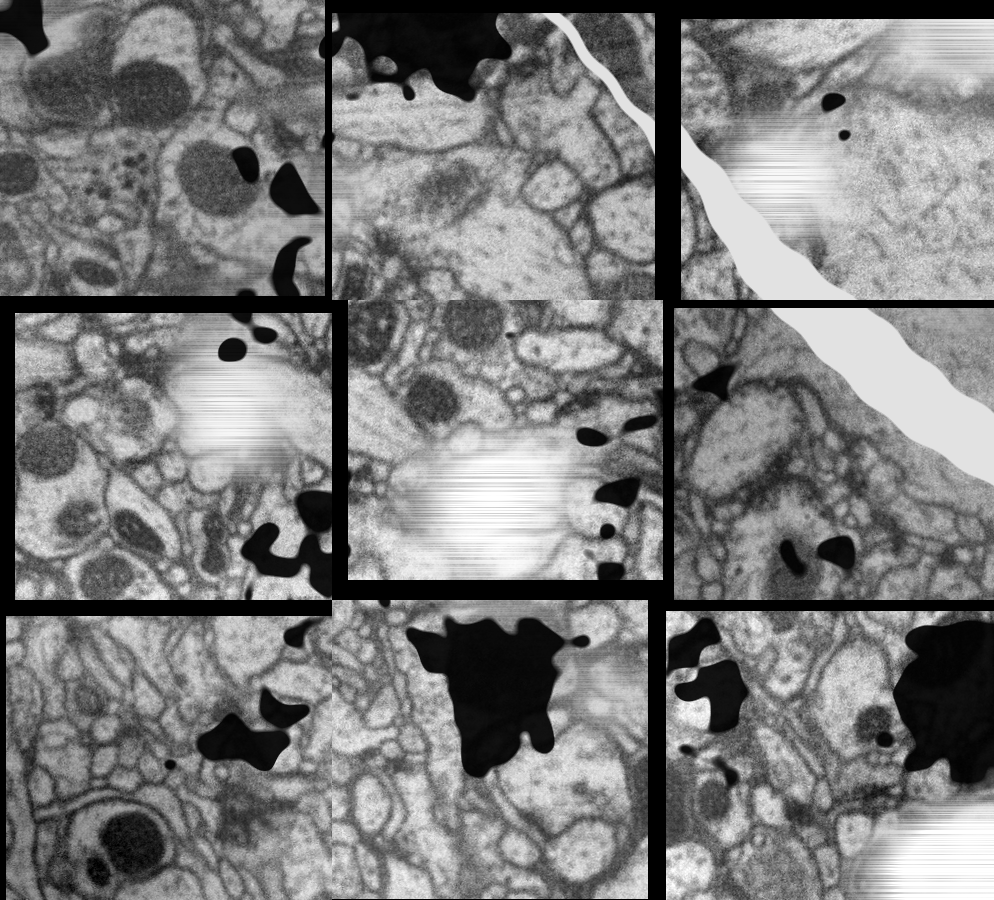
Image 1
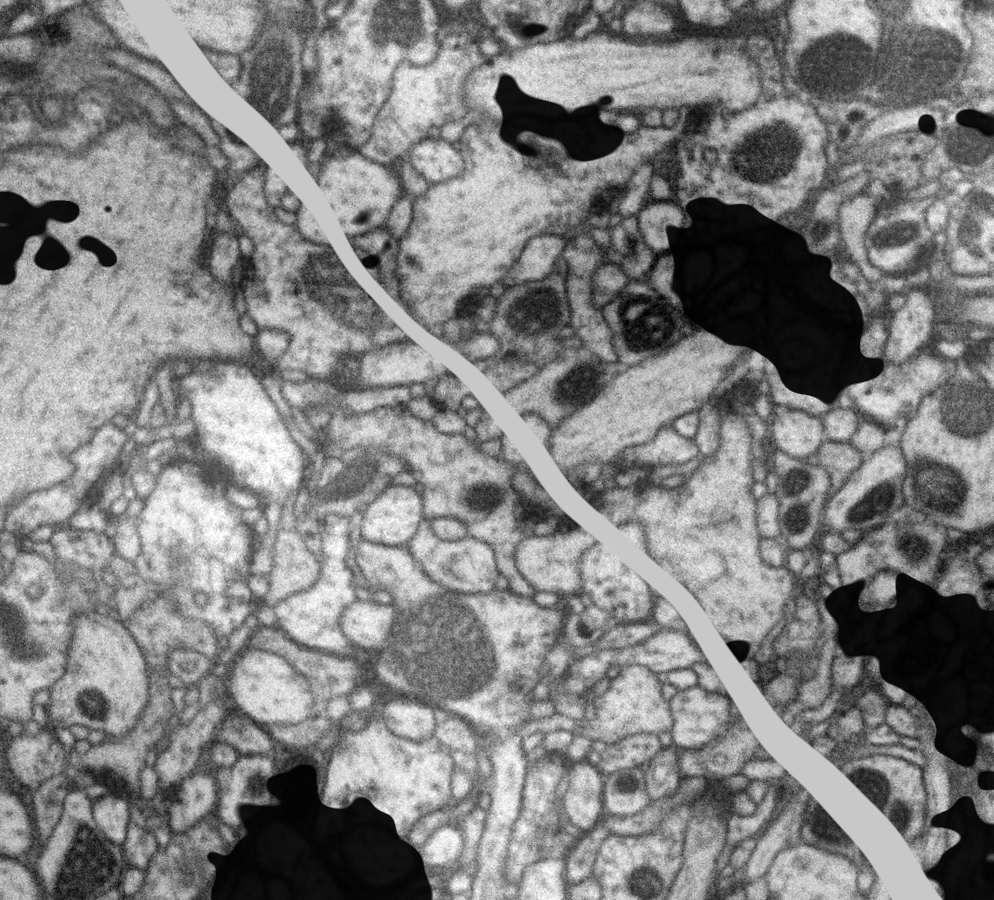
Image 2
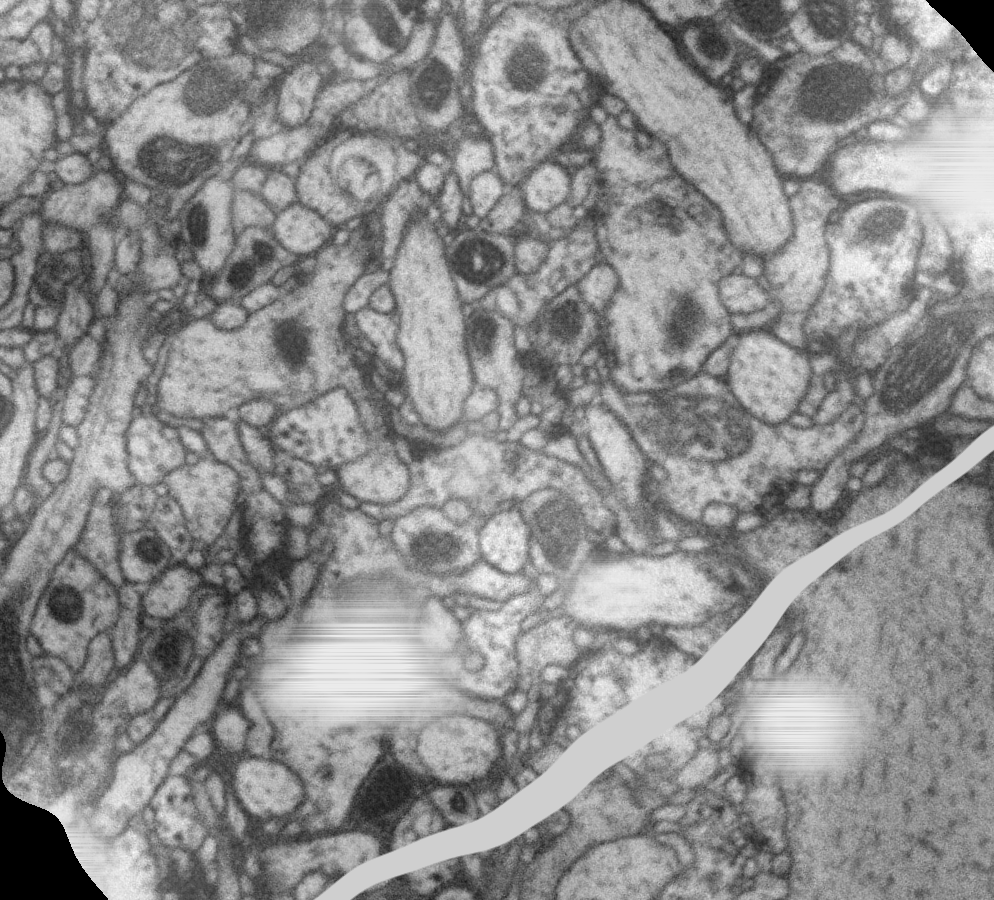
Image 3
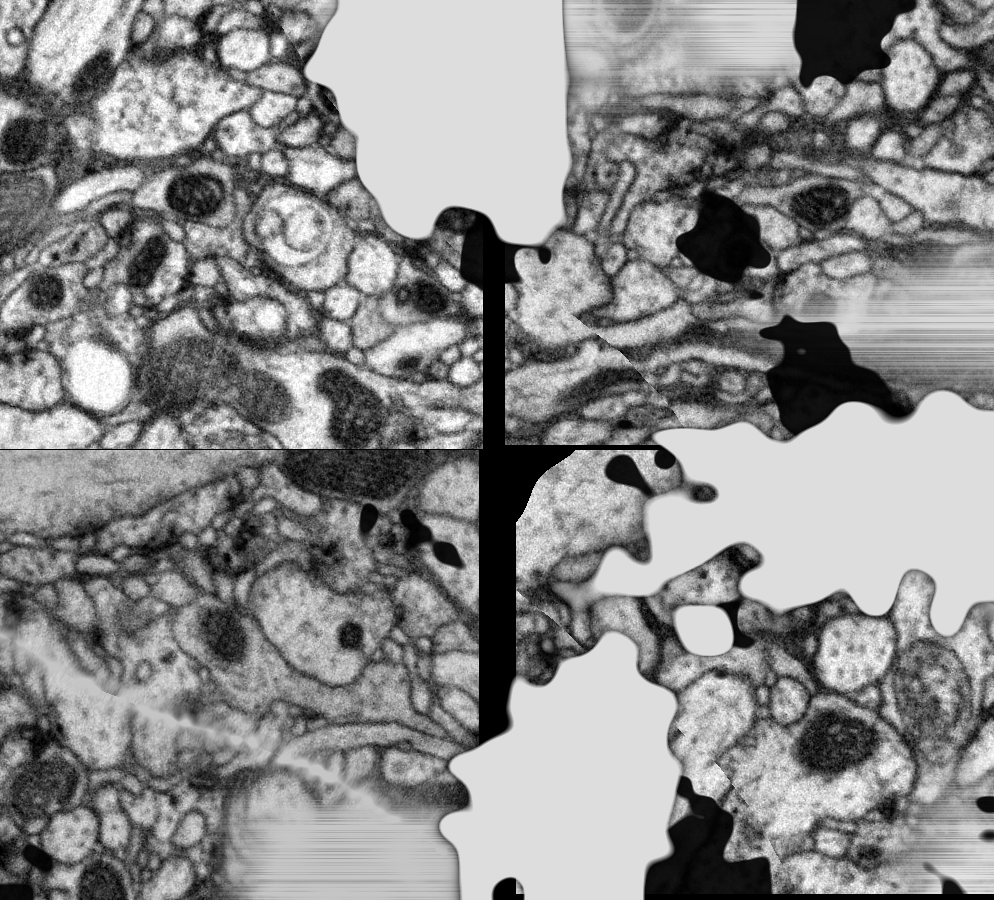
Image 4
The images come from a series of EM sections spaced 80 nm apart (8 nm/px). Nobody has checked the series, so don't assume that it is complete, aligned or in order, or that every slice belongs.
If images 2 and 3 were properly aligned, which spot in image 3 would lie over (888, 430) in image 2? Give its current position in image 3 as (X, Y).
(241, 161)

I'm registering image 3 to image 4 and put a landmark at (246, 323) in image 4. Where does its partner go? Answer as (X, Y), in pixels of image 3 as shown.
(293, 92)

